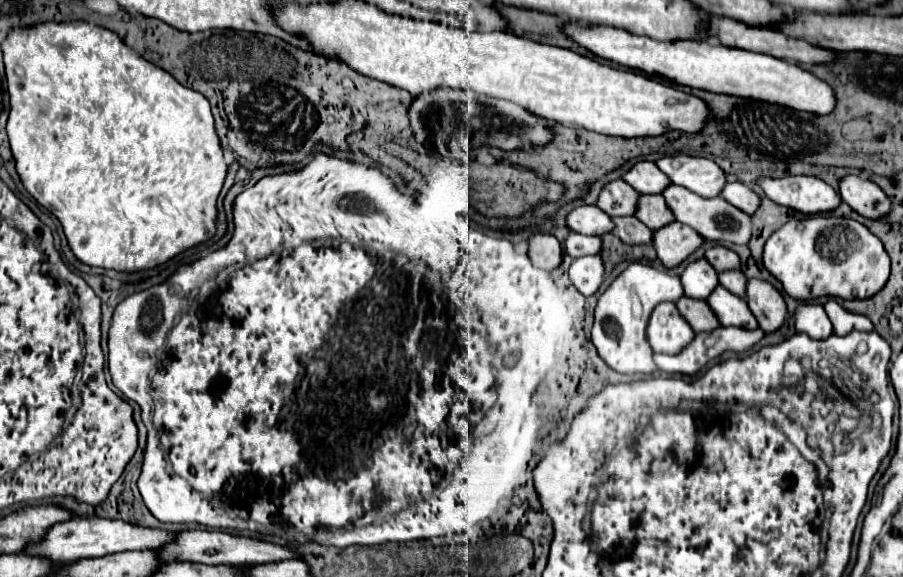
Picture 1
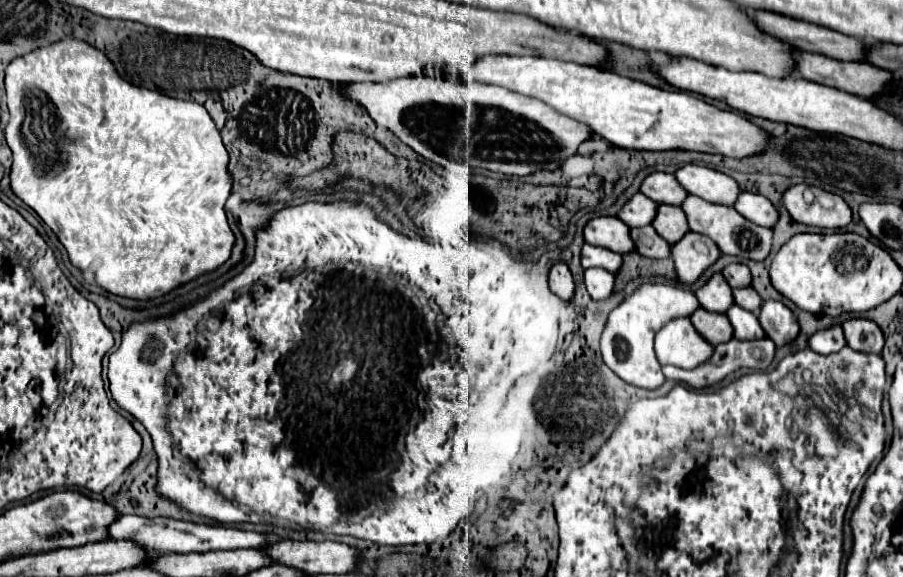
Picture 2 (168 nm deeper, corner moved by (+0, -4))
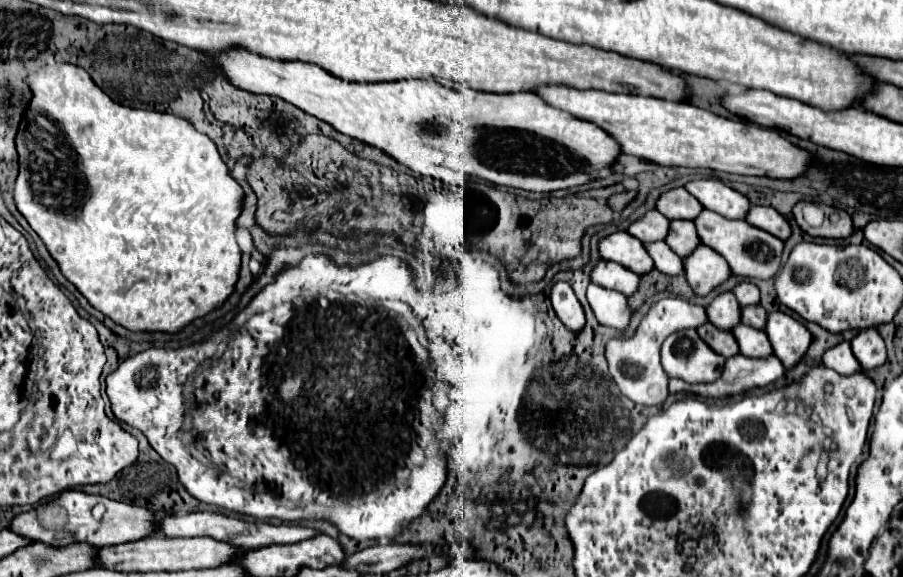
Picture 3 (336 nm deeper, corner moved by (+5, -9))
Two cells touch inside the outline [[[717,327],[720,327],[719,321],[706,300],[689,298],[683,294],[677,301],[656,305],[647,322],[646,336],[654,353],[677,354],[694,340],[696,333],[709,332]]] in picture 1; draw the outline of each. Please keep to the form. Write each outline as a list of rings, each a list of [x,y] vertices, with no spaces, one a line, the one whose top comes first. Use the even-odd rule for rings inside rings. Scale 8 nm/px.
[[[683,294],[674,303],[695,334],[709,332],[720,327],[716,315],[707,306],[706,300],[689,298]]]
[[[664,302],[656,305],[656,308],[649,316],[646,336],[651,350],[653,350],[654,353],[677,354],[694,340],[695,333],[691,330],[685,318],[680,315],[675,303]]]

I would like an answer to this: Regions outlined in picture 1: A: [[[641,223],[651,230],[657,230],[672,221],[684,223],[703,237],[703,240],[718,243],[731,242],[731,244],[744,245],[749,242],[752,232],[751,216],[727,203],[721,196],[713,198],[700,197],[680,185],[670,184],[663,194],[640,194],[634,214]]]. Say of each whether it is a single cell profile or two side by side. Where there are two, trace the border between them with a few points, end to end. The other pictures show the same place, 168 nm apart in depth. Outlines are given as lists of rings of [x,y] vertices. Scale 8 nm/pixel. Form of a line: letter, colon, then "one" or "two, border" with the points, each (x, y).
A: two, border (662, 194), (661, 196), (666, 206), (676, 219)

